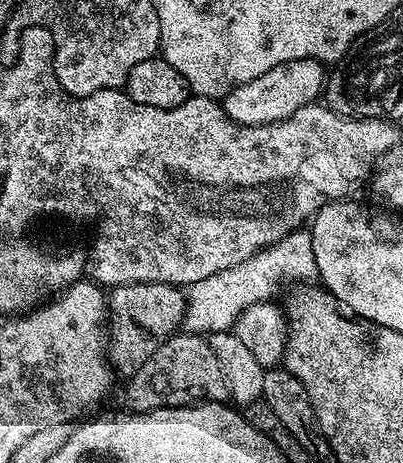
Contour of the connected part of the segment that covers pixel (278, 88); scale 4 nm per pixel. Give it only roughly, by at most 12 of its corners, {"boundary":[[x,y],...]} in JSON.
{"boundary":[[292,61],[223,97],[240,125],[270,125],[314,104],[320,61]]}

